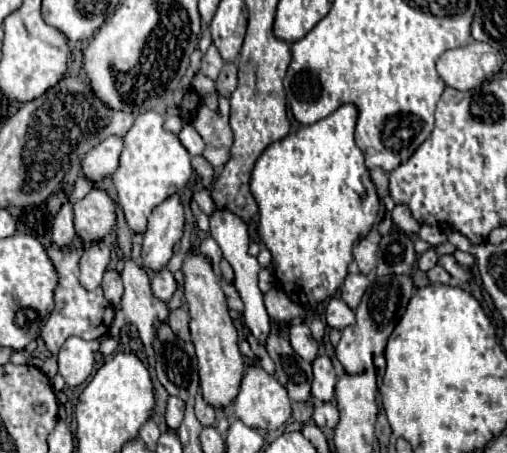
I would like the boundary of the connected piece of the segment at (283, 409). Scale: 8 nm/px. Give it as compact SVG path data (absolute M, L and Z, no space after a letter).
M251 366L245 372L245 376L241 380L239 394L233 400L233 408L235 408L237 418L243 420L247 426L259 428L259 430L267 430L267 432L279 430L291 418L291 402L289 402L287 390L277 382L275 376L267 374L259 366Z

